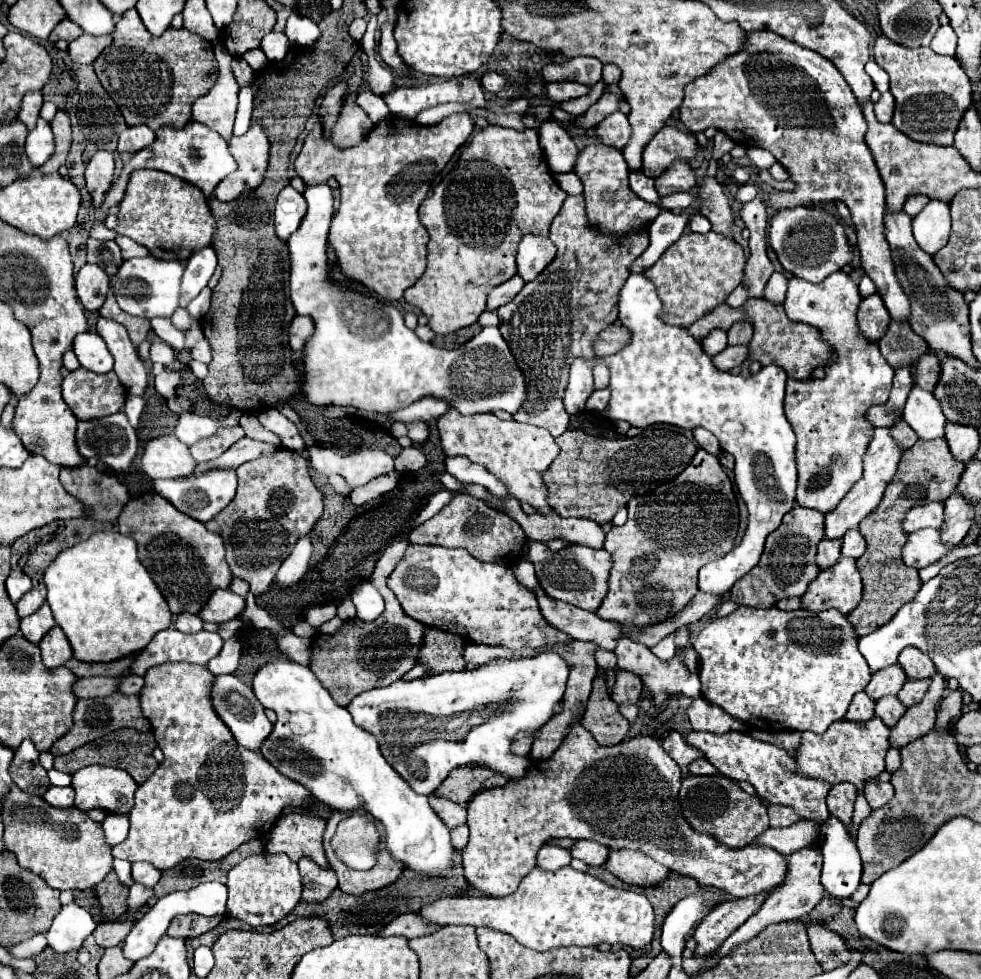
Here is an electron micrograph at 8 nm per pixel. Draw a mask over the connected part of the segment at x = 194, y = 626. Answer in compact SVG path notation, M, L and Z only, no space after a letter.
M179 614L175 620L175 628L181 632L199 632L203 628L203 620L197 614Z

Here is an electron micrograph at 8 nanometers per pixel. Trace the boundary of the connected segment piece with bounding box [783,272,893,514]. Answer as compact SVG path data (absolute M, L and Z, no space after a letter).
M835 272L821 284L791 276L783 304L789 320L813 324L833 350L833 358L825 364L825 378L788 378L785 391L785 414L797 434L797 504L823 514L831 512L861 478L861 458L865 456L869 434L873 434L865 410L875 404L885 404L893 382L893 368L881 356L879 344L865 338L857 326L859 302L861 296L851 276Z

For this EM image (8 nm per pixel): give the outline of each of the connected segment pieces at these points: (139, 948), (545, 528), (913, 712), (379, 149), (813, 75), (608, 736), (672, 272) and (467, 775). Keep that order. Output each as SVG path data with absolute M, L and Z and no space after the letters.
M205 882L193 890L187 892L173 892L165 898L159 898L155 906L151 906L151 910L133 924L129 936L125 938L125 946L123 946L123 954L127 960L137 962L145 956L149 956L155 950L155 944L159 942L159 938L165 934L169 922L177 916L177 914L201 914L201 916L225 916L225 902L227 902L227 886L221 882Z
M491 496L489 506L509 514L519 526L525 530L529 540L549 542L549 540L565 540L569 544L581 544L589 548L603 548L605 532L593 520L585 518L561 518L557 514L525 514L517 498L509 498L509 502L501 502L497 496Z
M933 674L931 686L929 686L925 698L921 700L921 704L907 708L901 722L891 728L891 738L889 738L891 746L895 746L895 748L907 746L915 738L923 736L925 732L931 732L935 728L937 702L943 698L945 686L947 686L945 680L939 674Z
M341 80L325 92L319 120L295 160L295 172L307 186L329 178L339 182L341 206L329 230L329 244L337 254L339 266L349 278L395 302L425 272L429 234L417 210L431 188L429 182L445 168L455 150L467 142L475 124L469 114L451 114L435 126L421 126L389 114L357 146L337 148L331 142L331 132L343 106L345 90L347 82Z
M773 32L747 34L743 52L729 56L725 62L717 64L705 78L697 78L685 86L681 118L709 118L709 128L725 132L737 144L771 150L775 160L785 170L805 170L805 178L813 178L813 190L817 190L817 198L813 198L815 204L825 202L825 198L843 200L857 230L857 246L861 252L861 266L865 274L875 282L877 292L881 294L891 318L901 322L909 318L909 298L899 286L889 244L883 234L885 188L871 150L865 144L867 122L849 84L827 58L819 56L817 52L809 52L795 42L787 42Z
M593 680L593 692L585 710L585 728L601 746L611 746L623 742L629 732L629 722L621 716L619 706L611 700L605 680Z
M712 230L706 234L690 231L669 246L663 256L643 272L643 276L655 284L663 302L661 320L665 324L687 328L727 300L727 296L741 284L745 262L747 258L737 242L727 240Z
M463 766L453 770L443 784L437 788L437 796L449 798L453 802L465 804L469 802L469 798L473 798L477 792L487 790L487 788L497 788L497 786L505 786L507 778L505 774L493 774L493 770L489 768L481 768L481 766Z

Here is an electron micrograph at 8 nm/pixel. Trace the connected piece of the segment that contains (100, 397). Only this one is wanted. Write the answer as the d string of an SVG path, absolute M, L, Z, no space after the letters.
M79 368L63 380L63 400L79 420L103 418L121 410L127 392L115 372L95 374Z

